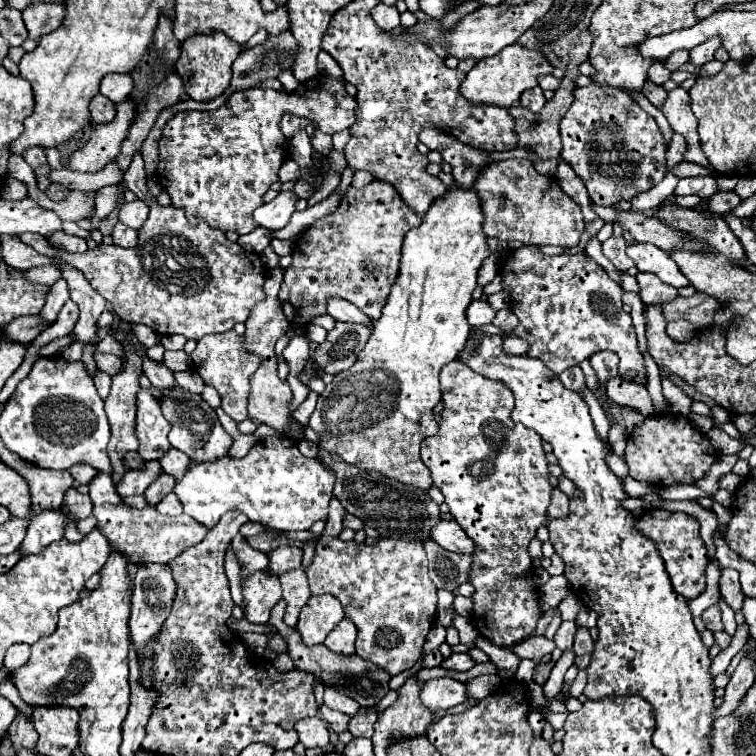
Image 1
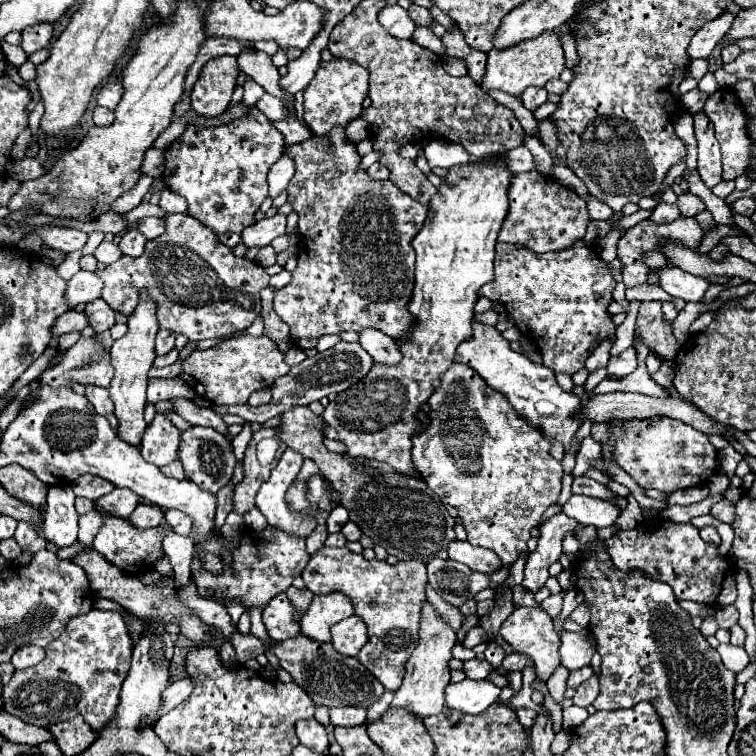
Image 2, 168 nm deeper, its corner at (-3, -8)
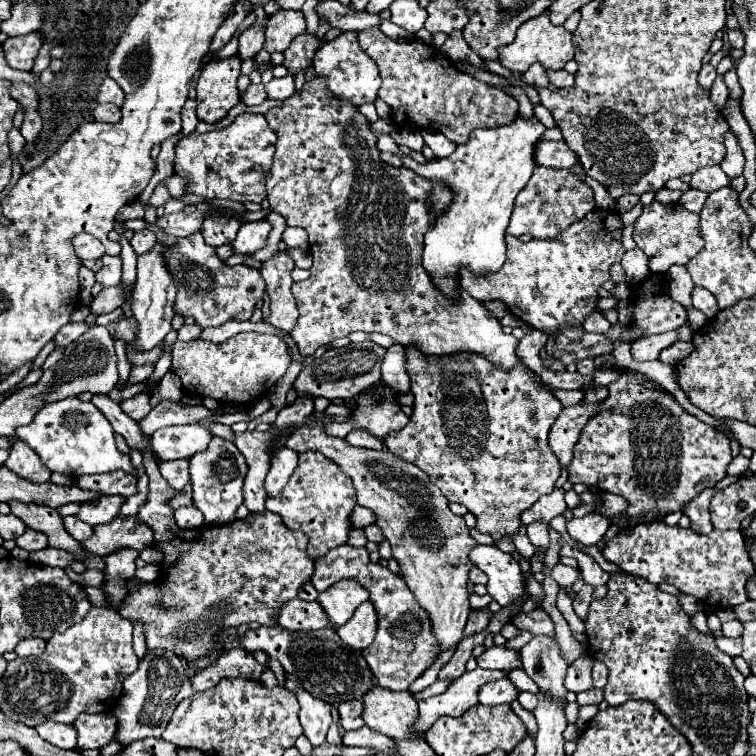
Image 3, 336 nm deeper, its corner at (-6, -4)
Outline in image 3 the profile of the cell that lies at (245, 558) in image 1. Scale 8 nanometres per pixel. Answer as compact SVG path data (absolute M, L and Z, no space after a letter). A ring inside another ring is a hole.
M285 679L285 687L296 693L296 699L300 703L300 723L304 727L304 735L312 743L312 747L318 747L326 741L326 733L332 721L330 705L312 697L308 691L300 687L300 683Z

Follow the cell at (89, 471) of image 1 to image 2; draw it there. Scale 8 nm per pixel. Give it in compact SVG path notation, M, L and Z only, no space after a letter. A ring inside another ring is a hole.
M79 477L77 481L73 481L73 491L77 497L87 497L91 501L95 501L97 497L103 497L105 493L111 493L115 489L115 485L109 485L109 481L101 481L101 477Z

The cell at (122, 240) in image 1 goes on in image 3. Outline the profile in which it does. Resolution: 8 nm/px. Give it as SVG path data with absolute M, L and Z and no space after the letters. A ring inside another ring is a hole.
M150 229L136 231L134 237L130 239L130 245L132 245L132 249L134 249L138 255L144 255L144 253L148 253L148 251L156 245L156 235L154 235Z

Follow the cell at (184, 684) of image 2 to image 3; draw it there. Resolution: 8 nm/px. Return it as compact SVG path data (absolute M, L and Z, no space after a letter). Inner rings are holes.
M238 647L238 649L224 651L212 665L208 665L206 669L202 669L194 677L190 677L190 681L192 681L194 691L206 691L224 677L228 677L228 679L244 677L244 679L258 681L264 669L266 669L266 665L256 663L252 653Z

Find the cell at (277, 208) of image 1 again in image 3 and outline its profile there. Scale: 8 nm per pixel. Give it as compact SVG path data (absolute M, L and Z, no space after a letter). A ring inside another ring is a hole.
M254 221L254 223L242 223L236 239L232 241L234 253L248 253L262 249L266 245L268 233L272 231L272 225L268 221Z

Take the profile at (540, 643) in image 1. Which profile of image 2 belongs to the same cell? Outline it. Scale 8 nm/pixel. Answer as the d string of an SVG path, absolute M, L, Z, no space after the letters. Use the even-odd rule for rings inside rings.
M511 653L511 655L507 655L507 657L503 659L503 663L497 667L497 671L499 671L501 675L507 675L507 673L511 673L511 671L523 671L523 667L529 665L529 663L533 663L531 657L525 657L525 655L521 655L521 653Z

